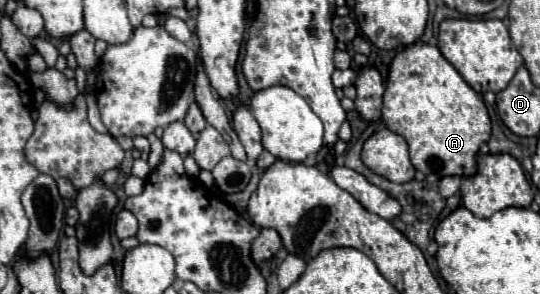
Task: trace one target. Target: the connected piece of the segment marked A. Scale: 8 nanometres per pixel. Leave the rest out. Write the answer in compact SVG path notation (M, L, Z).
M410 44L400 50L388 72L388 84L384 92L382 120L390 130L404 136L410 148L410 160L416 170L428 174L444 176L472 176L476 172L476 154L482 142L490 138L490 116L478 92L460 76L460 72L440 54L438 46L432 44Z

